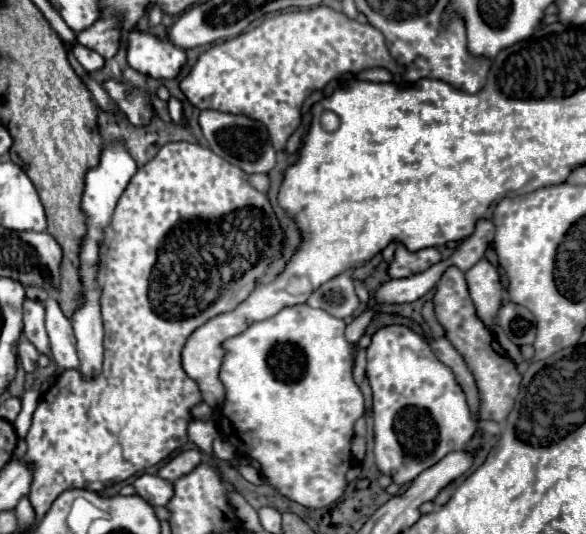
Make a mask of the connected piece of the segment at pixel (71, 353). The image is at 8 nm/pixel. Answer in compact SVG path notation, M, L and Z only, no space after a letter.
M46 300L46 330L50 336L50 348L52 358L56 362L56 372L52 374L52 380L60 376L60 372L78 368L78 356L76 356L76 338L72 330L72 322L62 314L56 300Z

